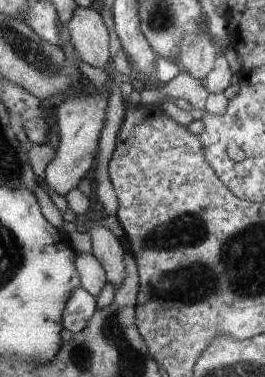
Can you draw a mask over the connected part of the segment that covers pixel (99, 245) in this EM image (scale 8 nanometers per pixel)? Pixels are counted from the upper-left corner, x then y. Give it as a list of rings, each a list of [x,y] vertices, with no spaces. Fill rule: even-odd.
[[[96,222],[91,231],[92,254],[105,270],[106,281],[115,291],[123,283],[125,277],[125,246],[120,244],[119,238],[109,229]]]

